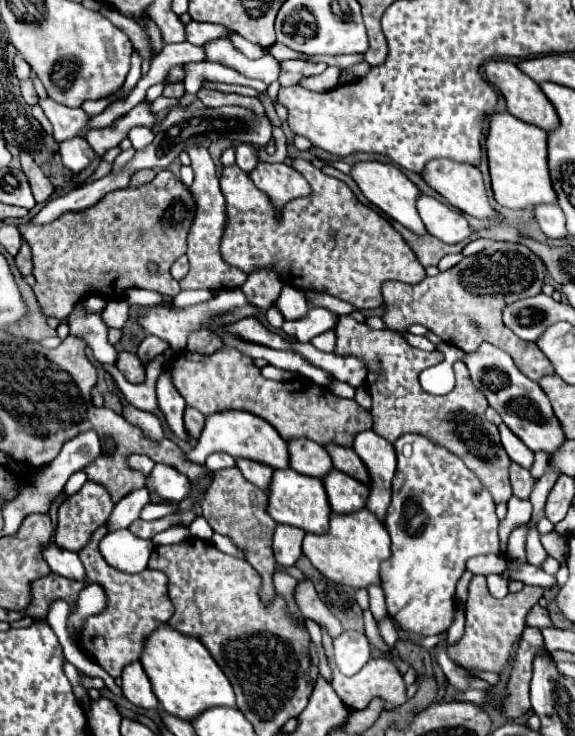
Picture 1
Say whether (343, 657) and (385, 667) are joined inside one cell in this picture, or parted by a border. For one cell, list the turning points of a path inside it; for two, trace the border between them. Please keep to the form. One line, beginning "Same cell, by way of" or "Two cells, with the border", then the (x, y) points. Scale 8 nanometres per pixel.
Two cells, with the border (333, 640), (332, 660), (335, 663), (335, 668), (338, 668), (339, 672), (343, 673), (346, 677), (353, 677), (356, 673), (359, 673), (373, 656)

